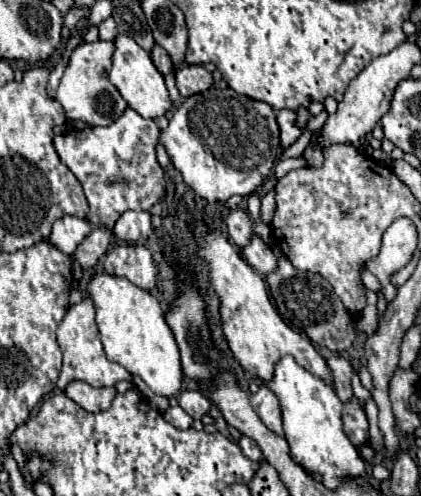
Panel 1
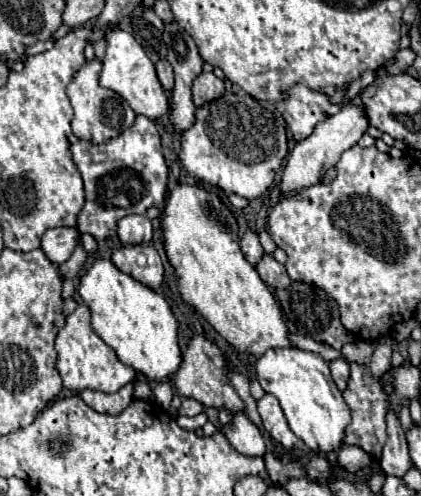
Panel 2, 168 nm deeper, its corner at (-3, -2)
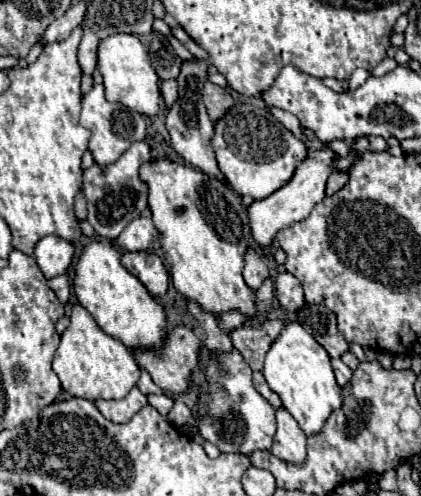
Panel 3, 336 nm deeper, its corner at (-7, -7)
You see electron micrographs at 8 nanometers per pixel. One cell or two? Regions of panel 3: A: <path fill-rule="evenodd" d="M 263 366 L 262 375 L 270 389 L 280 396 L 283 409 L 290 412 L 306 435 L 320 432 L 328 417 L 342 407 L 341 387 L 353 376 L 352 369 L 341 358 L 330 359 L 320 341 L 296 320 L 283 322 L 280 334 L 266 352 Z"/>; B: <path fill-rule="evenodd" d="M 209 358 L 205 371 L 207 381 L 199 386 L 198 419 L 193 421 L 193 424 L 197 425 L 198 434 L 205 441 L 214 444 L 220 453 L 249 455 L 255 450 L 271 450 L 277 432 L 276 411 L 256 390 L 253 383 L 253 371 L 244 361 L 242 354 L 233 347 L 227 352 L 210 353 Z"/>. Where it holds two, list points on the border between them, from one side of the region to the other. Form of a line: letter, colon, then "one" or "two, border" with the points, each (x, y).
A: two, border (331, 359), (330, 365), (334, 377), (341, 386)
B: one

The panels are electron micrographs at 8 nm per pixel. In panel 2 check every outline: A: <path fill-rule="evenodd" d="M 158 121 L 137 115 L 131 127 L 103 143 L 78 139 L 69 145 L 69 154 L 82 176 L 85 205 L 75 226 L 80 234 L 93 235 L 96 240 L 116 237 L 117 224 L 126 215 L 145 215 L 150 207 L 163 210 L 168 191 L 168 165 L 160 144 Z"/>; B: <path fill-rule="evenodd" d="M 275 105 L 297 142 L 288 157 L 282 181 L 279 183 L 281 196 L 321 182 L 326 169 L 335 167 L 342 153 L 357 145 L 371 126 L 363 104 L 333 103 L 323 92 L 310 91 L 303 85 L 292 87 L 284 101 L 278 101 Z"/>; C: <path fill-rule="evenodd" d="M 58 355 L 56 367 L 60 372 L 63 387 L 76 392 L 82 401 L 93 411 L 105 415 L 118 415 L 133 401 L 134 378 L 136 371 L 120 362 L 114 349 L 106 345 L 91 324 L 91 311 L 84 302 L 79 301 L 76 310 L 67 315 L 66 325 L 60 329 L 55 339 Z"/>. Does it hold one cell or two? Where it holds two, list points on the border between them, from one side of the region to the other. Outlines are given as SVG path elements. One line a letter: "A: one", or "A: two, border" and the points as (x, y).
A: one
B: two, border (343, 105), (333, 114), (326, 116), (318, 122), (309, 135), (297, 142)
C: two, border (130, 382), (111, 393), (92, 388), (83, 388), (76, 392)

